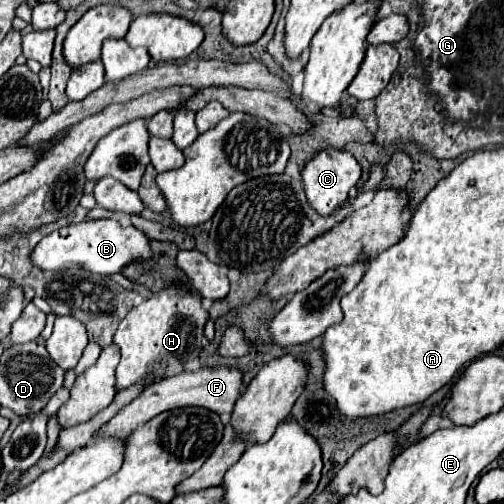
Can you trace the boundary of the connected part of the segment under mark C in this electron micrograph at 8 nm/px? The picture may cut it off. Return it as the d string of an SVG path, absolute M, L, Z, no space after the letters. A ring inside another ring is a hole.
M326 147L318 151L310 161L306 161L302 169L302 183L304 183L304 193L310 201L310 205L320 213L320 215L330 215L342 201L346 201L348 191L358 185L362 177L362 169L358 161L348 153L348 151L338 151L334 147Z

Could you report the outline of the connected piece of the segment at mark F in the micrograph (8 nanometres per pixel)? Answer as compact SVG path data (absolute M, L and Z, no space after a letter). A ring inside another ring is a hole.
M202 367L198 371L184 371L184 373L174 375L170 379L160 379L160 381L148 385L144 389L142 397L136 397L130 405L126 405L126 409L122 409L116 417L110 419L110 423L106 423L97 432L99 435L126 437L130 431L136 429L136 425L142 425L142 423L150 421L152 417L160 415L162 411L180 409L180 407L188 407L188 405L206 407L206 409L210 409L218 415L232 413L234 403L238 401L238 397L246 389L244 383L242 383L242 377L244 377L244 373L236 367Z

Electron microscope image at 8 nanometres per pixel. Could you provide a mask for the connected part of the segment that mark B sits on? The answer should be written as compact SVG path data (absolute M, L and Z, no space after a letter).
M98 219L98 221L82 221L78 225L62 227L48 237L44 237L36 249L32 251L32 263L40 269L70 269L82 267L92 273L120 273L126 265L134 261L150 261L152 249L150 239L138 231L136 227L122 227L116 219Z

